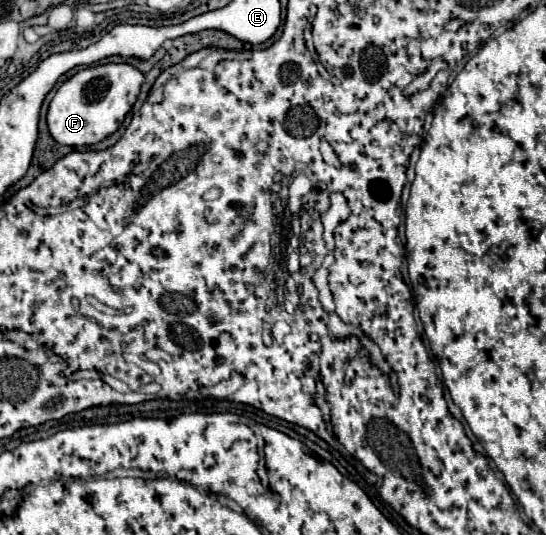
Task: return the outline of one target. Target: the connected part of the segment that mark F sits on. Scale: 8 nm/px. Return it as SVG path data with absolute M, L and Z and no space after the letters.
M107 62L79 70L61 84L49 104L47 126L59 144L91 146L113 134L133 108L143 84L143 72L125 62Z

